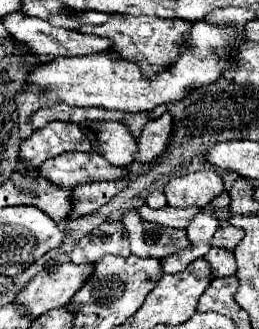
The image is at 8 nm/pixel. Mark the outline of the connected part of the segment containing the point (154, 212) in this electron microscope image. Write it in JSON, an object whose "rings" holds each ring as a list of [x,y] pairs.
{"rings":[[[148,205],[138,207],[138,213],[142,219],[152,221],[152,223],[160,223],[166,227],[174,227],[174,229],[184,229],[188,227],[188,223],[192,221],[192,217],[200,211],[200,207],[188,207],[188,209],[176,209],[176,207],[162,207],[162,209],[152,209]]]}

